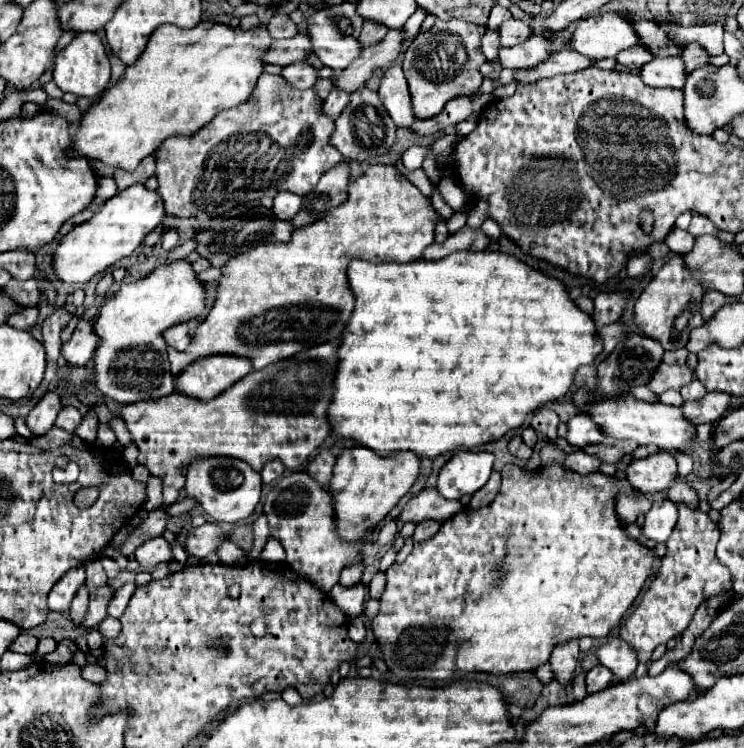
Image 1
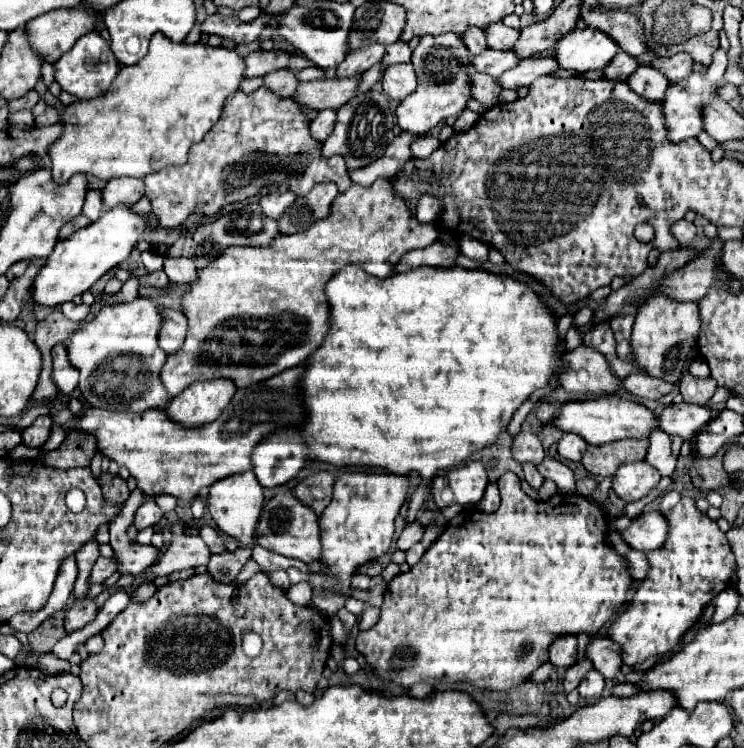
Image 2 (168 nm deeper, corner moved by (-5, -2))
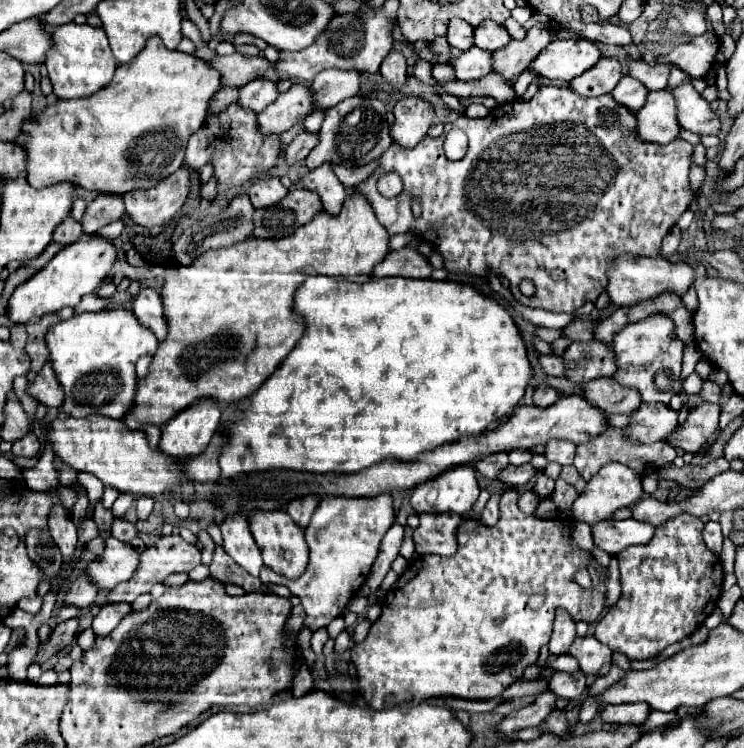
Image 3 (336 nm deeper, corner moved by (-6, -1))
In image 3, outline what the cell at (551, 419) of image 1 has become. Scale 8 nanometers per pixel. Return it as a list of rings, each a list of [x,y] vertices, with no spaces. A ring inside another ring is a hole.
[[[539,385],[537,389],[535,389],[535,395],[533,395],[533,403],[537,405],[537,407],[551,407],[553,403],[557,401],[557,391],[553,389],[553,387],[549,387],[549,385]]]

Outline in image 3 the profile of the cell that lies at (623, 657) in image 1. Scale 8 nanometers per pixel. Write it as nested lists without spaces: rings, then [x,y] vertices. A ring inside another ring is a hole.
[[[577,637],[569,653],[579,661],[581,671],[585,675],[599,675],[599,669],[605,663],[611,663],[613,651],[599,643],[595,637]]]

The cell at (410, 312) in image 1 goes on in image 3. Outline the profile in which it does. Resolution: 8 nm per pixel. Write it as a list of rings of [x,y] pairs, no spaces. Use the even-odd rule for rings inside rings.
[[[313,275],[297,289],[295,295],[297,313],[307,321],[307,333],[301,337],[293,353],[281,363],[281,367],[253,393],[249,399],[249,415],[225,415],[229,407],[223,409],[225,427],[229,433],[229,447],[221,453],[221,473],[225,479],[233,479],[247,473],[271,471],[271,469],[293,469],[309,473],[357,473],[369,469],[387,459],[415,461],[421,453],[435,451],[445,443],[459,441],[461,437],[479,437],[491,429],[497,421],[505,419],[519,399],[523,397],[529,381],[533,379],[533,367],[525,341],[519,327],[513,323],[509,311],[499,305],[493,297],[481,293],[469,283],[459,281],[437,281],[437,279],[411,279],[411,277],[381,277],[367,283],[353,283],[339,277]]]

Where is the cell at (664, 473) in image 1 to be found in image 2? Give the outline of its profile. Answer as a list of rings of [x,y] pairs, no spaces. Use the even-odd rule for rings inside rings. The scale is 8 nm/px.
[[[648,462],[620,464],[612,478],[612,492],[624,502],[636,502],[644,498],[660,480],[660,472]]]

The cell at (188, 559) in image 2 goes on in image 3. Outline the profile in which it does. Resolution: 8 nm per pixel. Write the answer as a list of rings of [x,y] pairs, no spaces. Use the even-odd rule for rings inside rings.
[[[167,535],[167,537],[161,537],[157,541],[157,545],[149,545],[143,553],[141,553],[141,563],[135,571],[135,575],[127,581],[127,583],[121,583],[119,587],[111,589],[109,593],[109,601],[113,603],[133,603],[141,593],[149,593],[151,587],[157,583],[157,581],[165,581],[167,575],[171,573],[189,573],[191,569],[195,569],[197,565],[201,563],[201,551],[199,547],[183,541],[179,535]]]

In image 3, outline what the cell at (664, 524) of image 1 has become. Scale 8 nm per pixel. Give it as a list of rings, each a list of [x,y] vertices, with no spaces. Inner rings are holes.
[[[633,517],[623,521],[609,519],[593,525],[597,547],[611,555],[619,555],[625,547],[631,547],[631,545],[649,543],[653,533],[655,533],[655,527],[651,523],[641,523]]]

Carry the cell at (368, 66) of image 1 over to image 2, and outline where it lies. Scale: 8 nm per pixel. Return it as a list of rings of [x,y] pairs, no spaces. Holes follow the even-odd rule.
[[[360,76],[346,80],[322,78],[312,82],[300,82],[290,98],[296,100],[296,104],[300,104],[300,108],[304,110],[324,110],[324,108],[338,110],[352,96],[356,96],[358,80]]]

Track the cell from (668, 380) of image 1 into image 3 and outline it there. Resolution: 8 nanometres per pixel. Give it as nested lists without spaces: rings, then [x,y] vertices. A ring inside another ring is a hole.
[[[601,377],[597,381],[585,383],[581,393],[587,399],[593,399],[593,403],[597,403],[597,407],[601,407],[603,411],[609,411],[609,413],[629,413],[643,403],[641,393],[637,389],[625,387],[625,385],[617,383],[617,379],[613,379],[613,377],[607,377],[607,379]]]

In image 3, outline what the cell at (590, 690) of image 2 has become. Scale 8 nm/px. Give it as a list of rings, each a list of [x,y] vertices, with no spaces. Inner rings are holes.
[[[583,671],[577,673],[555,673],[549,681],[549,687],[555,695],[565,699],[579,699],[587,691],[587,679]]]

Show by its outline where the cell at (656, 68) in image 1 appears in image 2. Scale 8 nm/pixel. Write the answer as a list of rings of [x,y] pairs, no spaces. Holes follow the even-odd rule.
[[[640,66],[632,76],[628,76],[628,86],[648,102],[660,102],[668,88],[668,80],[662,72],[656,72],[650,66]]]

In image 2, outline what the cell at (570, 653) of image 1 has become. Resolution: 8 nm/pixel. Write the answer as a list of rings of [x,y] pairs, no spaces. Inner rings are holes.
[[[560,636],[558,640],[554,640],[554,644],[550,644],[548,648],[550,654],[550,662],[556,668],[570,668],[576,662],[576,654],[578,654],[578,642],[576,636]]]

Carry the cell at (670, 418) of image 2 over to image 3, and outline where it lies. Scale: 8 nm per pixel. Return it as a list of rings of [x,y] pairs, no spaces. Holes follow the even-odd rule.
[[[643,403],[627,427],[627,435],[635,443],[653,443],[669,437],[677,427],[679,411],[663,403]]]

